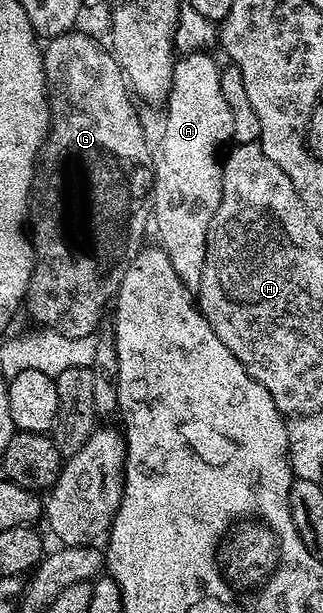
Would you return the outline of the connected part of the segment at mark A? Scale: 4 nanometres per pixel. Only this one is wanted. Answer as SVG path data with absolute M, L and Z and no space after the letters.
M194 51L191 55L176 58L171 78L171 91L167 95L165 104L167 116L163 119L163 132L159 135L159 144L154 144L153 147L155 169L153 231L159 234L158 246L169 257L169 265L173 265L173 273L177 273L177 277L188 289L198 288L201 281L201 269L205 267L209 225L213 213L217 213L217 205L221 205L224 165L221 156L232 142L233 133L233 113L229 113L229 104L225 102L225 97L221 93L219 76L221 67L209 56L210 54L202 51Z

